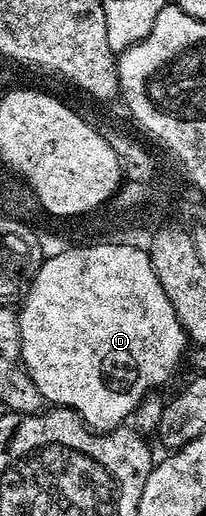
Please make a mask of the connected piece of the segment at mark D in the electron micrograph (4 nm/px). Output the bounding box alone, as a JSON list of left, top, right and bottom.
[17,240,190,432]

